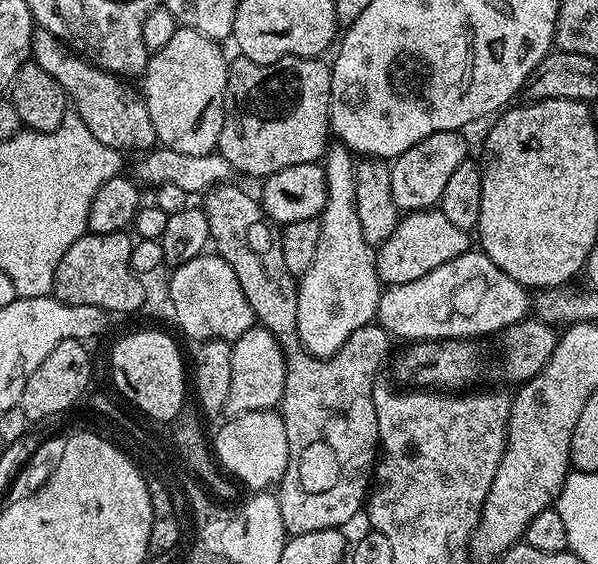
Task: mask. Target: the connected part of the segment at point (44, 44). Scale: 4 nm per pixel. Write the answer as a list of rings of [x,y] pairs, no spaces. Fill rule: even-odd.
[[[37,28],[32,36],[33,62],[46,71],[68,94],[71,108],[77,117],[86,123],[94,139],[111,149],[148,151],[157,144],[156,132],[150,123],[150,115],[144,106],[143,96],[131,89],[125,78],[117,77],[93,65],[91,61],[74,55],[63,41],[50,35],[45,29]]]

